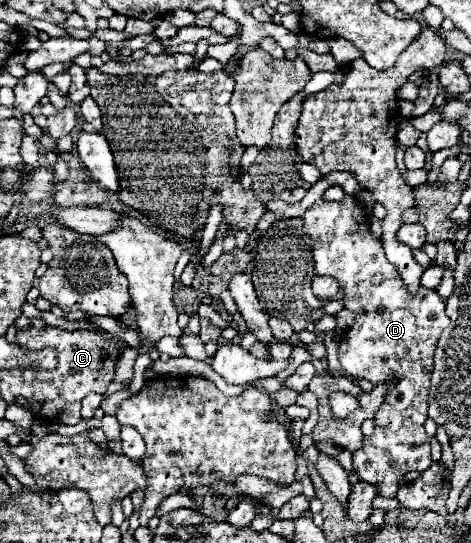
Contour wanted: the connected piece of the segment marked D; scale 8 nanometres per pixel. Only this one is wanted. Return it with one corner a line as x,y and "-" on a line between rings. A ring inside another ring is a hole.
345,196
341,202
327,202
317,200
305,214
305,232
313,238
313,260
315,272
323,276
333,276
341,288
345,288
345,308
357,312
357,320
347,330
345,338
339,346
339,362
345,372
357,378
367,378
369,382
377,384
379,380
387,380
395,376
399,382
387,392
385,402
375,414
375,432
365,438
365,446
361,452
353,454
353,468
357,470
359,478
379,486
381,496
395,496
399,488
399,476
407,472
423,472
431,464
431,448
429,436
423,428
427,420
427,394
429,394
429,380
433,372
433,352
435,344
449,326
449,316
445,314
445,300
431,288
421,286
415,294
407,290
403,284
397,268
385,258
385,250
381,240
377,240
369,230
369,214
361,206
355,196

